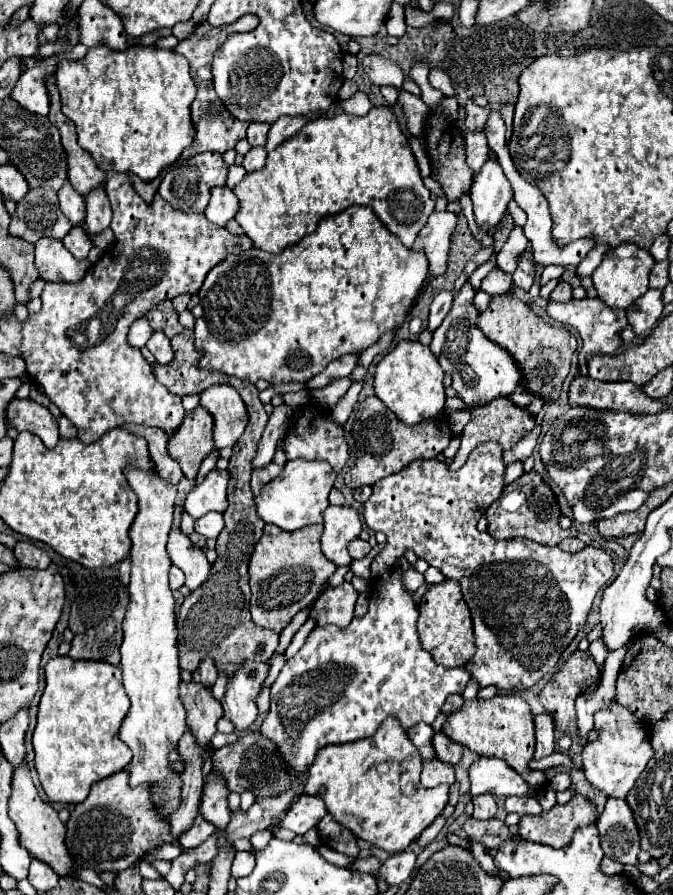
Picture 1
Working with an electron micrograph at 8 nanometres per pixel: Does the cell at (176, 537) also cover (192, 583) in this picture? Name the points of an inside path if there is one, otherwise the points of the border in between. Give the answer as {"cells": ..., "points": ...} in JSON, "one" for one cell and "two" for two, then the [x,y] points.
{"cells":"one","points":[[186,559]]}

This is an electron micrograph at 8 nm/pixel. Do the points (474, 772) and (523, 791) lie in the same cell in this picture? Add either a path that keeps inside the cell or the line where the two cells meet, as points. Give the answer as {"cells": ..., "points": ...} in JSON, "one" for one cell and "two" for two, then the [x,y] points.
{"cells":"one","points":[[499,781]]}

